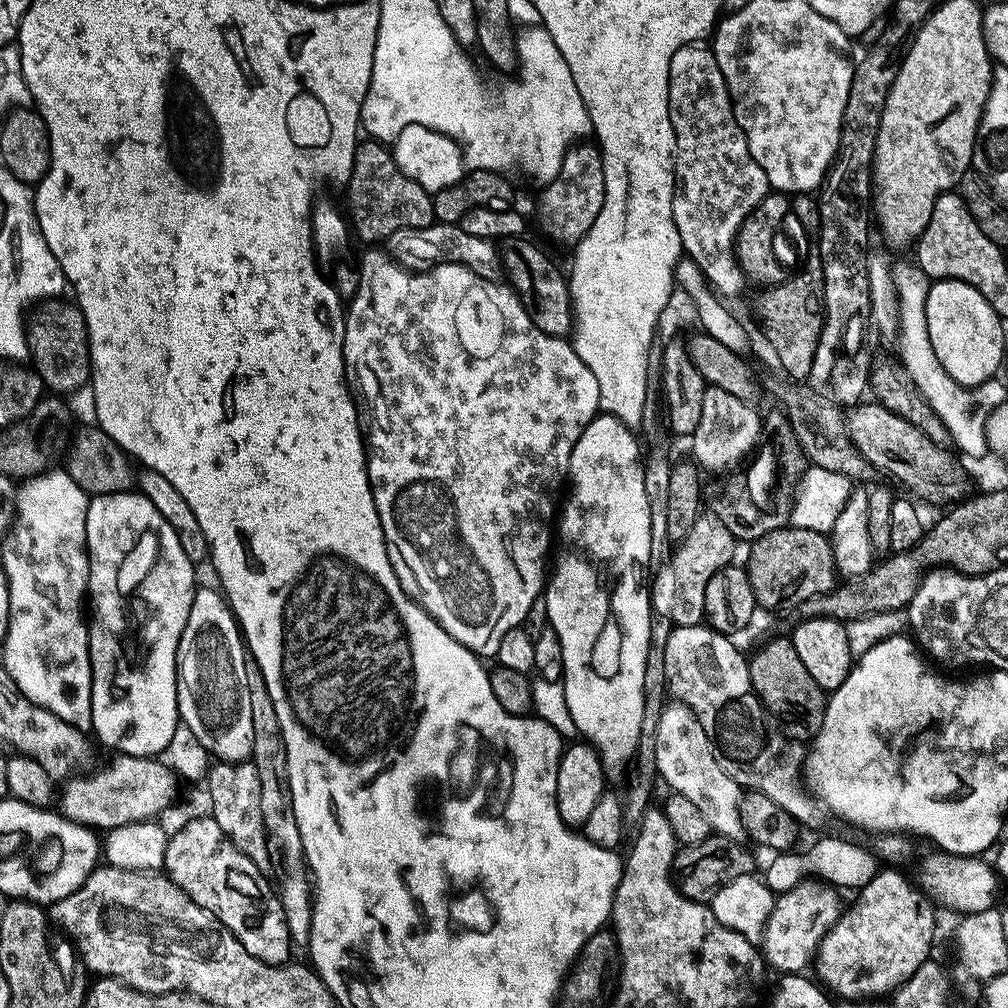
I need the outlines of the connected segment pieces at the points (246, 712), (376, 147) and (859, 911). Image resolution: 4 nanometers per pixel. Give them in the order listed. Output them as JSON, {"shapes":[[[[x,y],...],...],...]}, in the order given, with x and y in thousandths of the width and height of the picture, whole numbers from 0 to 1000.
{"shapes":[[[[195,582],[192,597],[188,601],[188,613],[175,650],[176,704],[178,713],[200,736],[213,753],[221,757],[241,757],[249,749],[252,740],[252,708],[249,706],[248,683],[244,675],[244,638],[240,624],[226,601],[226,596],[213,582]]],[[[361,137],[354,142],[351,165],[343,184],[343,189],[345,189],[343,214],[347,219],[348,229],[352,233],[354,230],[361,238],[381,240],[384,239],[387,232],[400,226],[426,226],[427,223],[434,221],[429,203],[430,191],[419,188],[419,185],[415,185],[415,181],[403,177],[403,173],[399,173],[399,169],[393,164],[393,158],[389,155],[388,150],[378,140]]],[[[891,863],[870,864],[861,878],[848,886],[849,894],[838,900],[829,912],[829,918],[815,931],[808,949],[808,961],[813,967],[813,975],[822,985],[835,988],[838,993],[855,994],[864,988],[888,985],[911,962],[911,958],[922,955],[921,943],[925,940],[925,928],[929,925],[929,905],[925,893],[900,873]]]]}

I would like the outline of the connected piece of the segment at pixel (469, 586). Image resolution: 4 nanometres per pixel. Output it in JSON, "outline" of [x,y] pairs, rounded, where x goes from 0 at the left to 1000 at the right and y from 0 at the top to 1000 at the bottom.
{"outline":[[[378,248],[378,250],[365,250],[361,255],[356,255],[357,279],[355,280],[355,288],[353,289],[353,295],[344,303],[341,315],[341,372],[346,386],[351,390],[352,396],[355,398],[357,420],[363,426],[365,477],[371,490],[375,514],[379,518],[381,541],[385,547],[387,558],[391,562],[391,569],[395,573],[395,577],[399,581],[401,588],[408,595],[412,595],[417,602],[422,603],[437,618],[438,625],[442,625],[442,629],[446,629],[458,641],[462,641],[467,647],[472,648],[477,653],[483,653],[483,651],[488,653],[491,652],[492,646],[494,645],[494,637],[498,637],[498,633],[504,631],[506,624],[517,622],[523,616],[526,601],[530,601],[530,597],[537,594],[542,582],[540,555],[544,552],[544,539],[547,536],[549,539],[550,536],[550,513],[554,508],[552,491],[555,490],[556,483],[558,483],[557,488],[561,483],[563,463],[565,462],[565,450],[569,446],[569,438],[573,438],[573,435],[577,435],[577,427],[581,423],[585,423],[585,419],[595,409],[593,375],[589,375],[589,371],[585,371],[585,363],[581,363],[581,359],[577,359],[577,355],[573,355],[570,344],[563,336],[547,333],[538,327],[534,327],[534,323],[530,323],[526,312],[522,312],[522,308],[518,304],[516,295],[508,289],[503,281],[483,278],[477,274],[472,274],[466,268],[462,268],[462,264],[458,264],[457,262],[441,262],[437,260],[432,264],[426,265],[429,266],[426,270],[417,270],[414,274],[408,274],[403,267],[396,266],[395,263],[389,261],[393,260],[381,248]]]}

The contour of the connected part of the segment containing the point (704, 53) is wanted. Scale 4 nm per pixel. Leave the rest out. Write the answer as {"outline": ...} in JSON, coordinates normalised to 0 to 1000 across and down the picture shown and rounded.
{"outline":[[[682,44],[665,58],[663,104],[671,143],[671,187],[667,203],[674,238],[680,253],[697,268],[699,277],[709,289],[732,290],[740,284],[740,279],[730,258],[729,236],[736,220],[755,202],[756,196],[762,194],[765,187],[760,171],[748,160],[742,138],[728,117],[720,77],[716,77],[716,69],[712,69],[705,47]]]}

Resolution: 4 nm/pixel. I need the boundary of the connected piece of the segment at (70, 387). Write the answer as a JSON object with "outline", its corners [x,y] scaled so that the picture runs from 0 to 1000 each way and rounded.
{"outline":[[[49,296],[44,301],[36,303],[30,312],[27,324],[32,329],[30,342],[31,364],[36,366],[49,390],[75,389],[82,381],[84,384],[88,380],[91,371],[91,352],[87,346],[87,324],[83,318],[83,313],[74,301],[67,299],[66,302],[63,296]]]}

